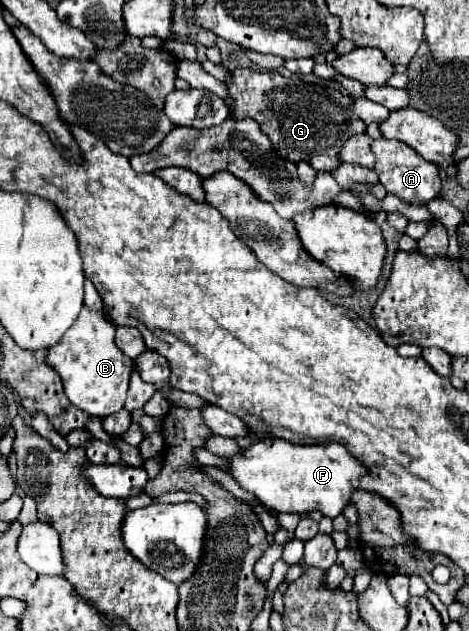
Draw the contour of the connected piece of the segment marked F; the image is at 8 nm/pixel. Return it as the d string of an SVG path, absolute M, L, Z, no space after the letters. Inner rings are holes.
M269 439L255 441L251 447L241 449L239 455L227 459L225 471L269 511L307 515L317 509L325 517L337 517L353 493L351 481L365 475L365 467L355 461L339 443L317 447Z

